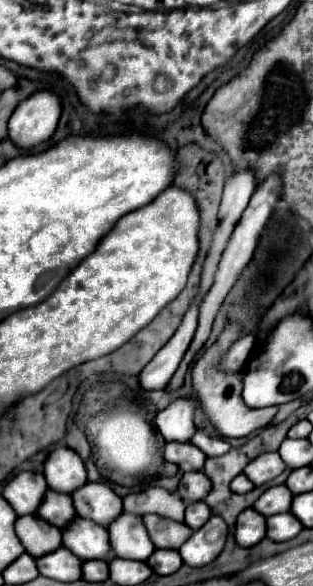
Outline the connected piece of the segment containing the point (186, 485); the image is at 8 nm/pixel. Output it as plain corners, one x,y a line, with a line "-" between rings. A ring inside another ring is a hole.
186,472
178,486
180,498
188,504
204,500
208,492
210,492
210,480
204,472

